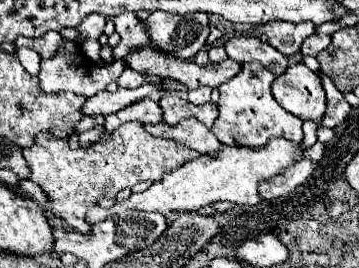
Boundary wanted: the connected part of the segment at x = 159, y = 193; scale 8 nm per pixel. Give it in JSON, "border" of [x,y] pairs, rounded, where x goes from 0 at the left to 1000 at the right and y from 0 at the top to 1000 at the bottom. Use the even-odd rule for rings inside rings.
{"border":[[[747,519],[741,541],[719,556],[691,556],[669,541],[624,541],[602,586],[585,578],[557,578],[552,593],[496,623],[490,638],[457,653],[451,675],[429,683],[396,720],[368,720],[354,743],[323,757],[309,776],[267,769],[256,787],[245,787],[245,832],[290,825],[306,802],[323,802],[354,780],[382,787],[435,787],[451,802],[468,802],[479,787],[535,787],[574,772],[596,750],[641,750],[663,765],[719,765],[730,757],[719,690],[735,668],[752,668],[758,653],[774,653],[780,638],[813,623],[819,608],[841,601],[852,571],[847,534],[813,534],[808,519]]]}

